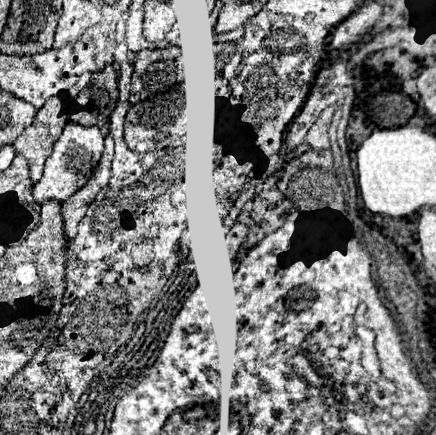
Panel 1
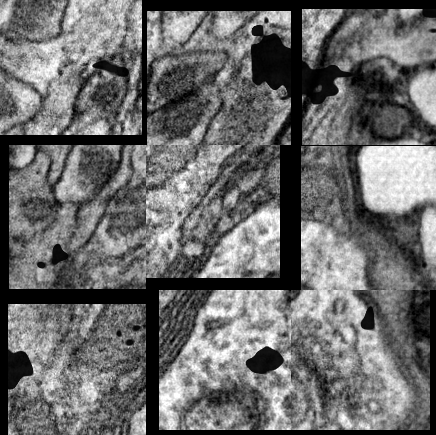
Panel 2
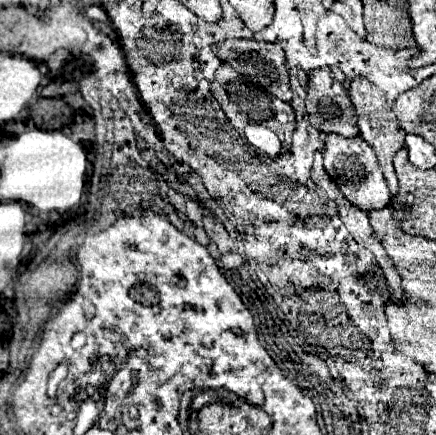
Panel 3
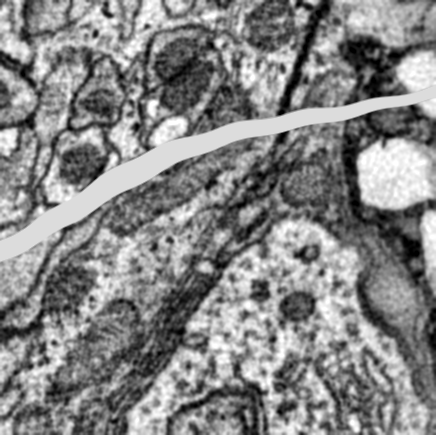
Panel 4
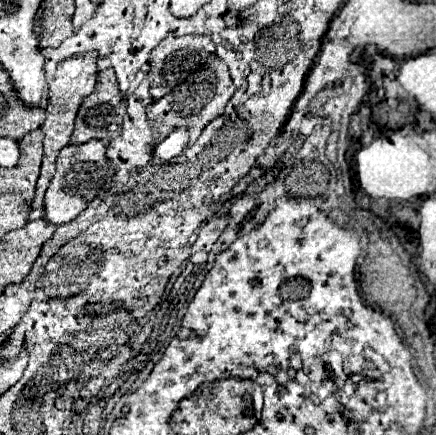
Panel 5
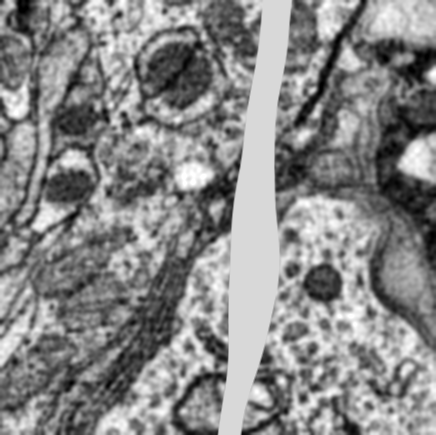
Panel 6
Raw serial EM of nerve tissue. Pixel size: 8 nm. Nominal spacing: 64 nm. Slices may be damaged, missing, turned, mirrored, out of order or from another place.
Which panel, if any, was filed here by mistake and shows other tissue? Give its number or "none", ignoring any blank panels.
none

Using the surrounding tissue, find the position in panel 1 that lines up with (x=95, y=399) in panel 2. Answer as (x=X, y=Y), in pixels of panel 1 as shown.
(x=76, y=386)

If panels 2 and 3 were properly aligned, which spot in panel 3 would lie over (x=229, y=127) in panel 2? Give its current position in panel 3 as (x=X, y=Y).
(x=207, y=116)

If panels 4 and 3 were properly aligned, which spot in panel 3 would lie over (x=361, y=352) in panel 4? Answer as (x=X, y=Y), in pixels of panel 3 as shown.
(x=79, y=337)

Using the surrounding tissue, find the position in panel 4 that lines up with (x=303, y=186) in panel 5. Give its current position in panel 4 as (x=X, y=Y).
(x=304, y=189)

